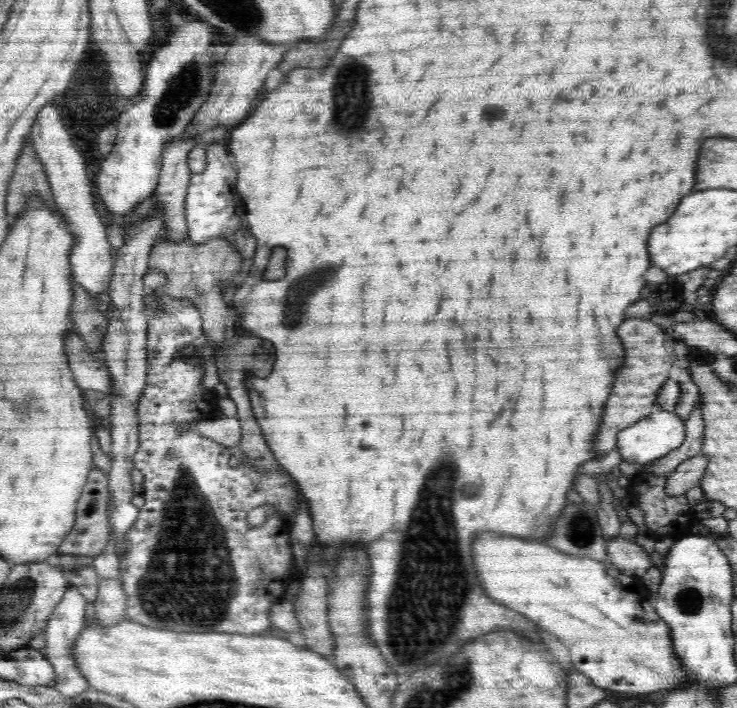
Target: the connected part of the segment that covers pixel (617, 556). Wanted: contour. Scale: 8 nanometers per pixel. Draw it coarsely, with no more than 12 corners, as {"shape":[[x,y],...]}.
{"shape":[[621,536],[606,542],[609,560],[642,578],[650,555]]}

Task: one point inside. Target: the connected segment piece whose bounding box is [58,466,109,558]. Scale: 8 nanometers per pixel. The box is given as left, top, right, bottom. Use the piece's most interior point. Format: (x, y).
(89, 534)

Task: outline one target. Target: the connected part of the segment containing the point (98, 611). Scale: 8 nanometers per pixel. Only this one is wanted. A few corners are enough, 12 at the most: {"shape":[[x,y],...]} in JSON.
{"shape":[[119,578],[99,580],[93,604],[100,625],[126,619]]}

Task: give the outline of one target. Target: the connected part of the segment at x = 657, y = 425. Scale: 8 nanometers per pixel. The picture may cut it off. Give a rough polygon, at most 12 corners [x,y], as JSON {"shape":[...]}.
{"shape":[[659,409],[617,435],[622,460],[645,465],[686,439],[678,413]]}

